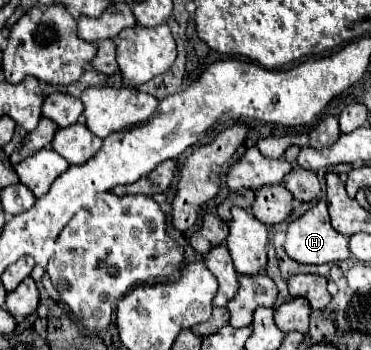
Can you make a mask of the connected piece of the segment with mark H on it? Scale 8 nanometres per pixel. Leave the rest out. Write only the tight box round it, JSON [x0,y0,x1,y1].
[284,199,350,265]

